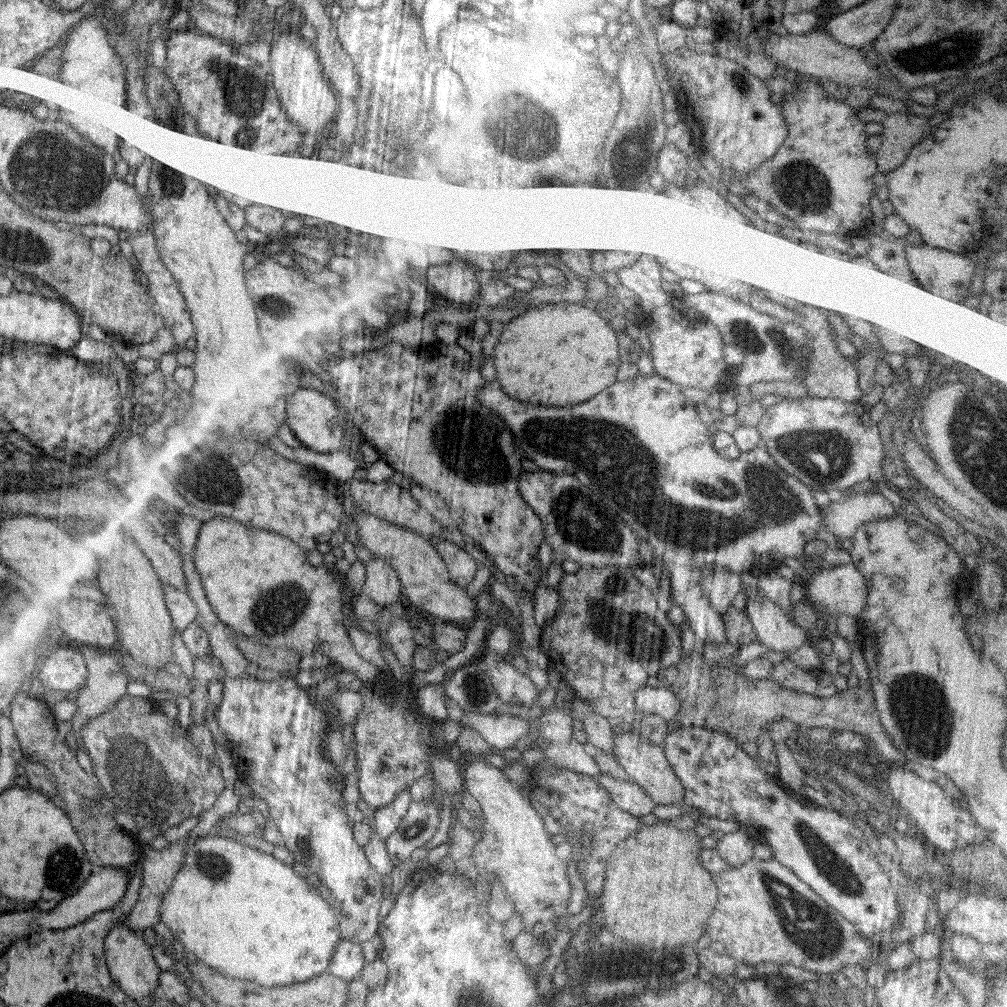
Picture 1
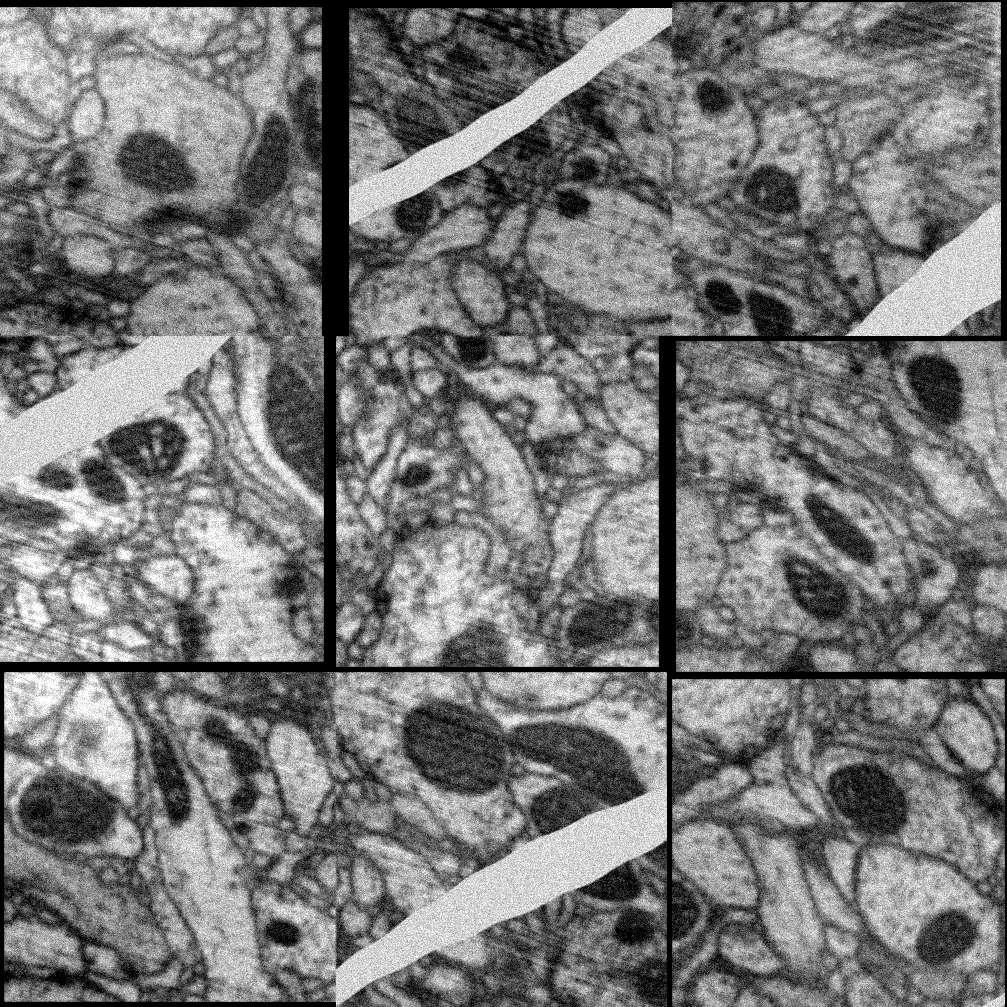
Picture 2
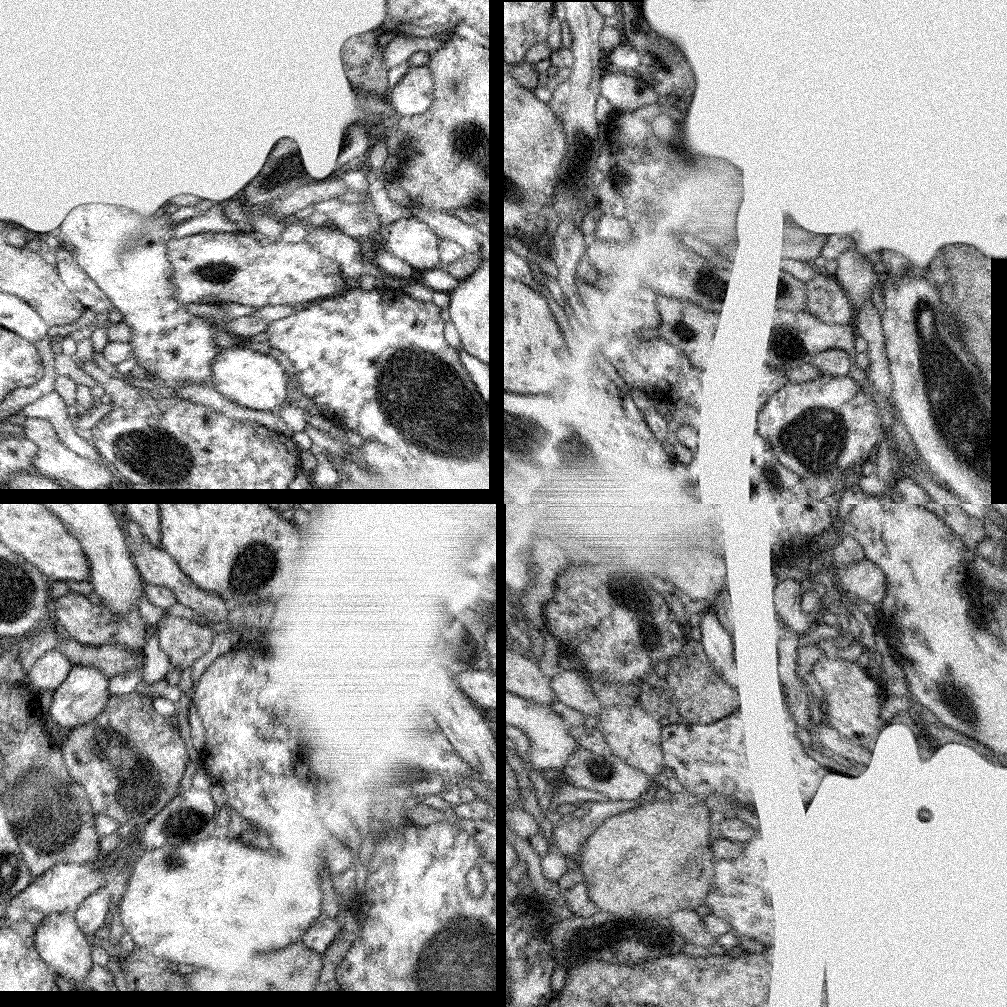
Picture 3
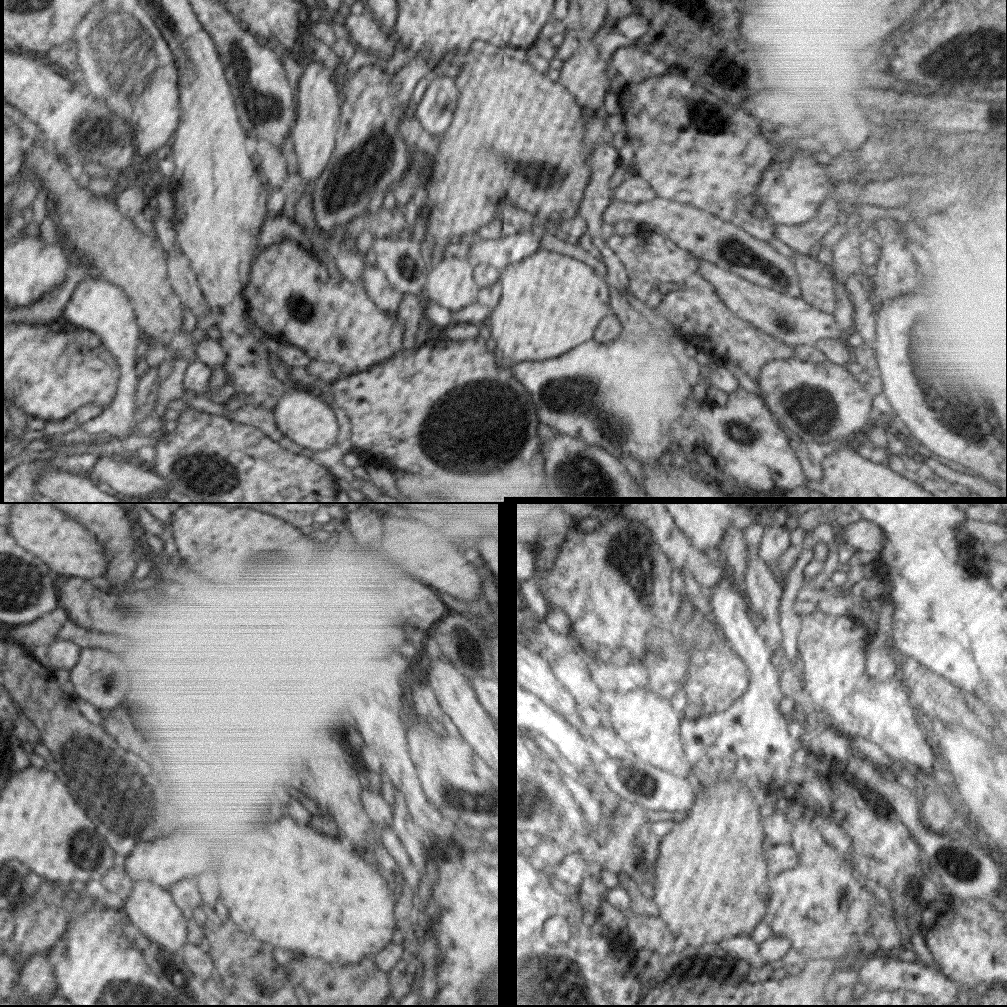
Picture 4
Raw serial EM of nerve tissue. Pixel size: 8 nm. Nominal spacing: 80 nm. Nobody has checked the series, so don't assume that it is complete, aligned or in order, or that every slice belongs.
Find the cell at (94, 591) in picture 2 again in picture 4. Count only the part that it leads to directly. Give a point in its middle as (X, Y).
(776, 540)

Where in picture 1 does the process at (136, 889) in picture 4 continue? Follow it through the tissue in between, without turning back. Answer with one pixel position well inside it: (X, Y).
(131, 965)

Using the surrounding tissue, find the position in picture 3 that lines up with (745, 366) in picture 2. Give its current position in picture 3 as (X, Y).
(729, 693)

